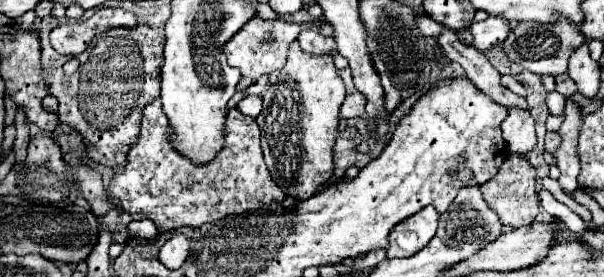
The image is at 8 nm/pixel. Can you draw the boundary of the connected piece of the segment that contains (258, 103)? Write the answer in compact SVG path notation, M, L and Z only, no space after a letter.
M246 96L240 104L238 104L238 110L242 114L248 114L248 116L258 116L260 110L262 110L262 98L260 96Z

